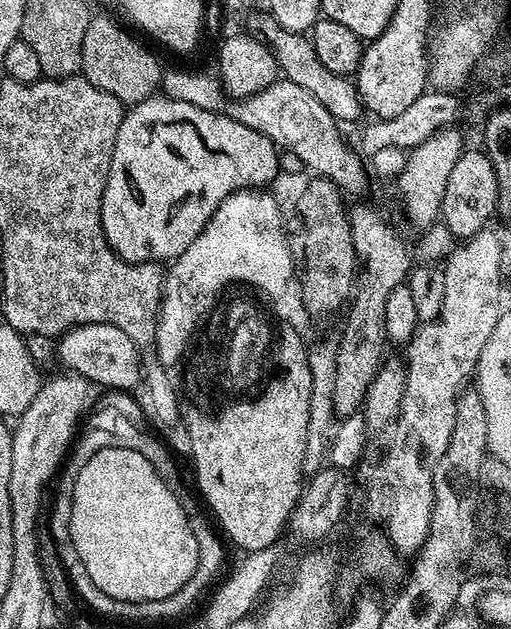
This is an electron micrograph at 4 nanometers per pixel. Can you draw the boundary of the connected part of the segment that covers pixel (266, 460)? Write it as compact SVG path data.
M287 324L276 335L282 348L282 370L278 370L278 378L270 382L266 399L254 402L247 412L222 418L222 422L202 422L202 418L194 418L194 454L197 454L197 461L192 465L192 471L198 477L198 490L206 497L211 510L209 513L216 522L218 517L221 533L227 539L230 537L242 552L263 550L277 543L282 529L285 526L287 529L293 519L294 511L298 509L298 498L304 489L312 372L306 359L307 343L302 343L297 328L297 325Z

